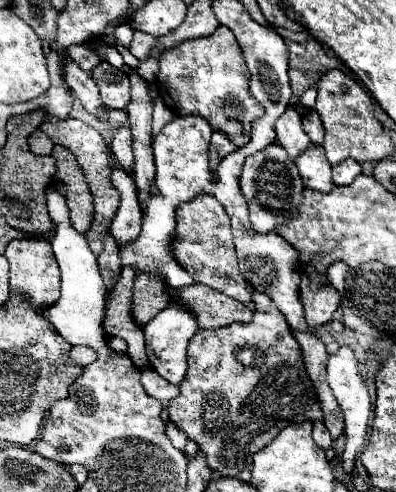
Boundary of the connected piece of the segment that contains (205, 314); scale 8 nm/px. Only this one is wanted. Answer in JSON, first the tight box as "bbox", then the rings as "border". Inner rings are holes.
{"bbox":[168,284,252,328],"border":[[[190,284],[178,290],[168,290],[168,296],[174,302],[182,302],[182,306],[194,312],[200,328],[222,328],[232,322],[250,322],[252,312],[240,304],[224,296],[222,292],[214,292],[202,284]]]}

